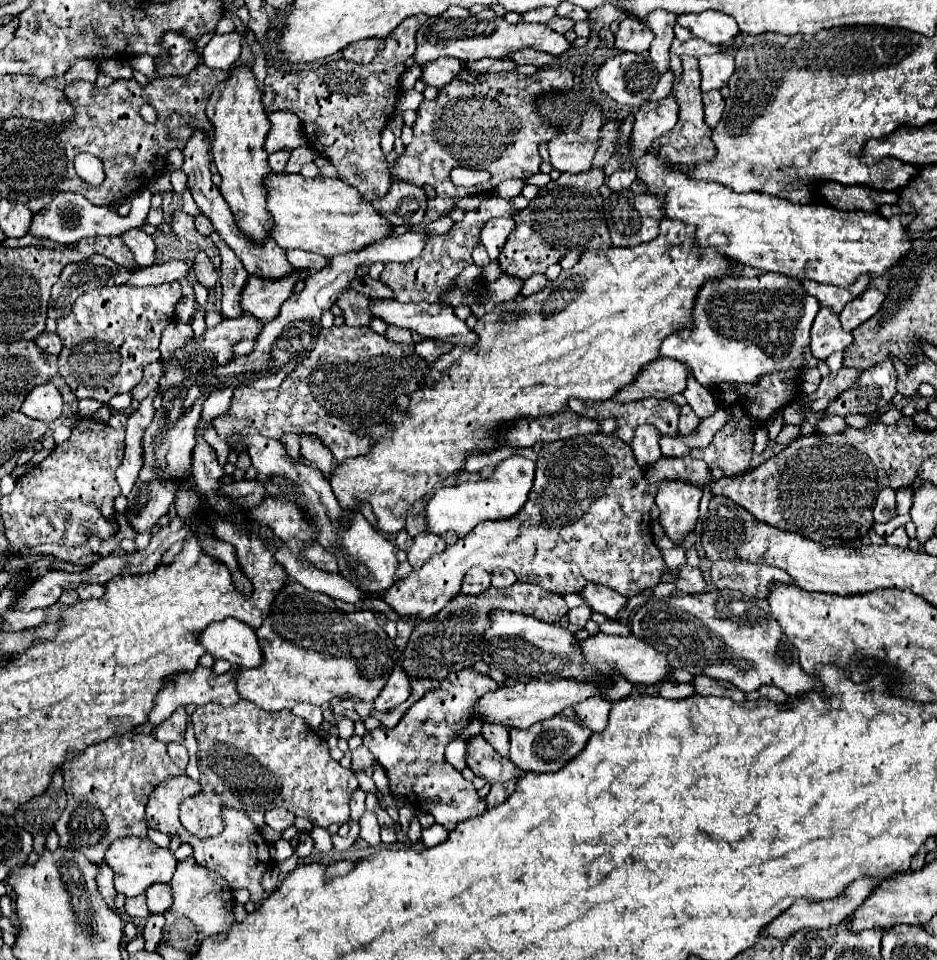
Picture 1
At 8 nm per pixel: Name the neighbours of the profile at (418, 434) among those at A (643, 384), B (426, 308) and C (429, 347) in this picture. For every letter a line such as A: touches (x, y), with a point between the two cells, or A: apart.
A: touches (635, 376)
B: touches (472, 343)
C: touches (443, 353)

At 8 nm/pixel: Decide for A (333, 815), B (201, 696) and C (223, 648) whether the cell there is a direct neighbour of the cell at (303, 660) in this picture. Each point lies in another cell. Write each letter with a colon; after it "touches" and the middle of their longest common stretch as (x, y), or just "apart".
A: touches (264, 708)
B: touches (236, 687)
C: touches (260, 653)

